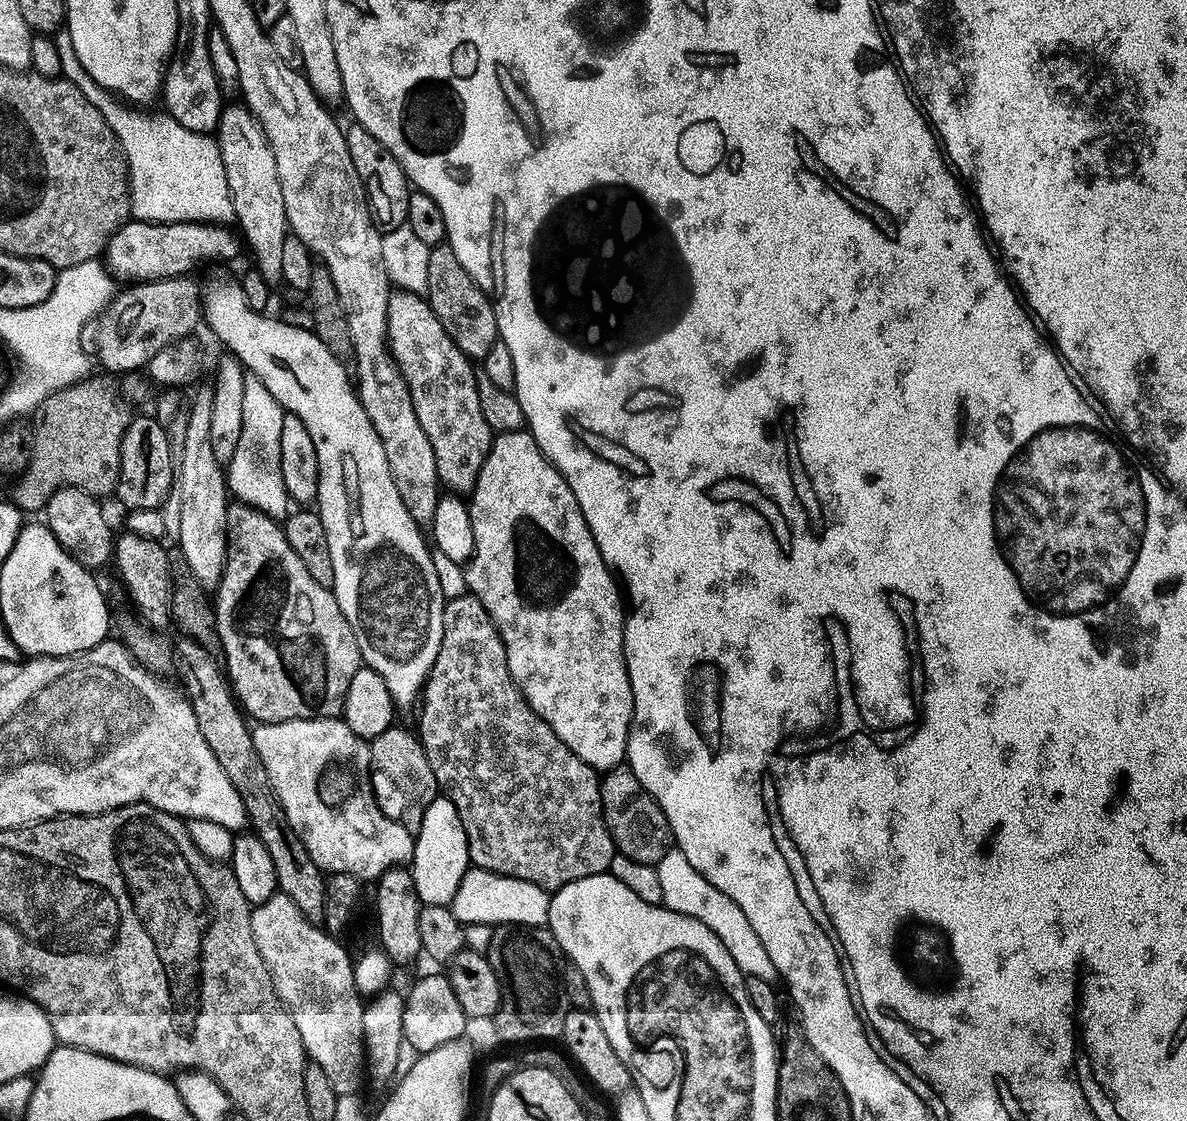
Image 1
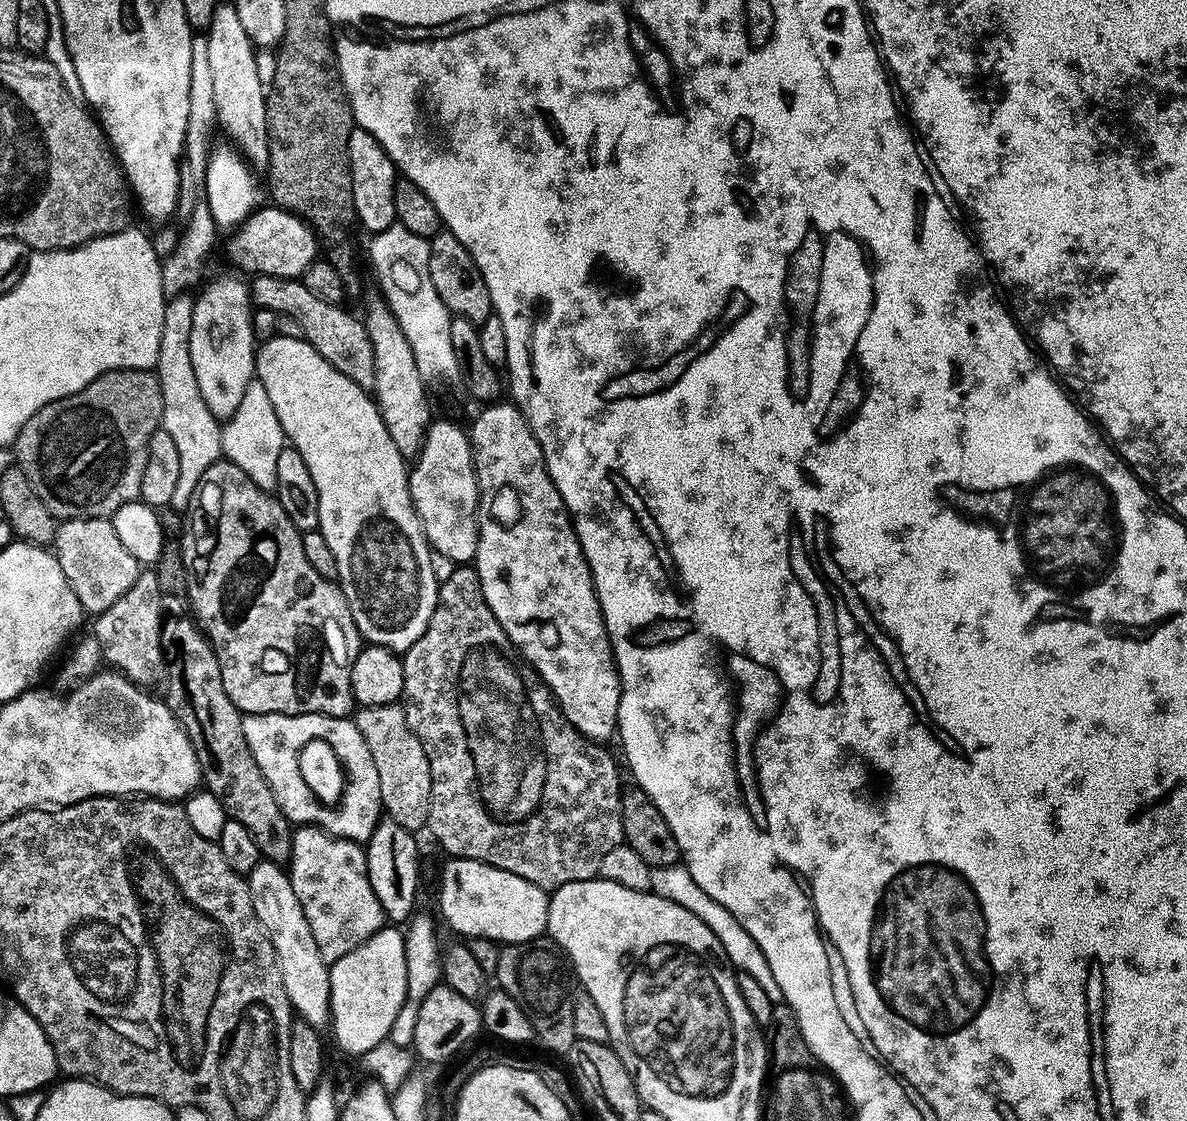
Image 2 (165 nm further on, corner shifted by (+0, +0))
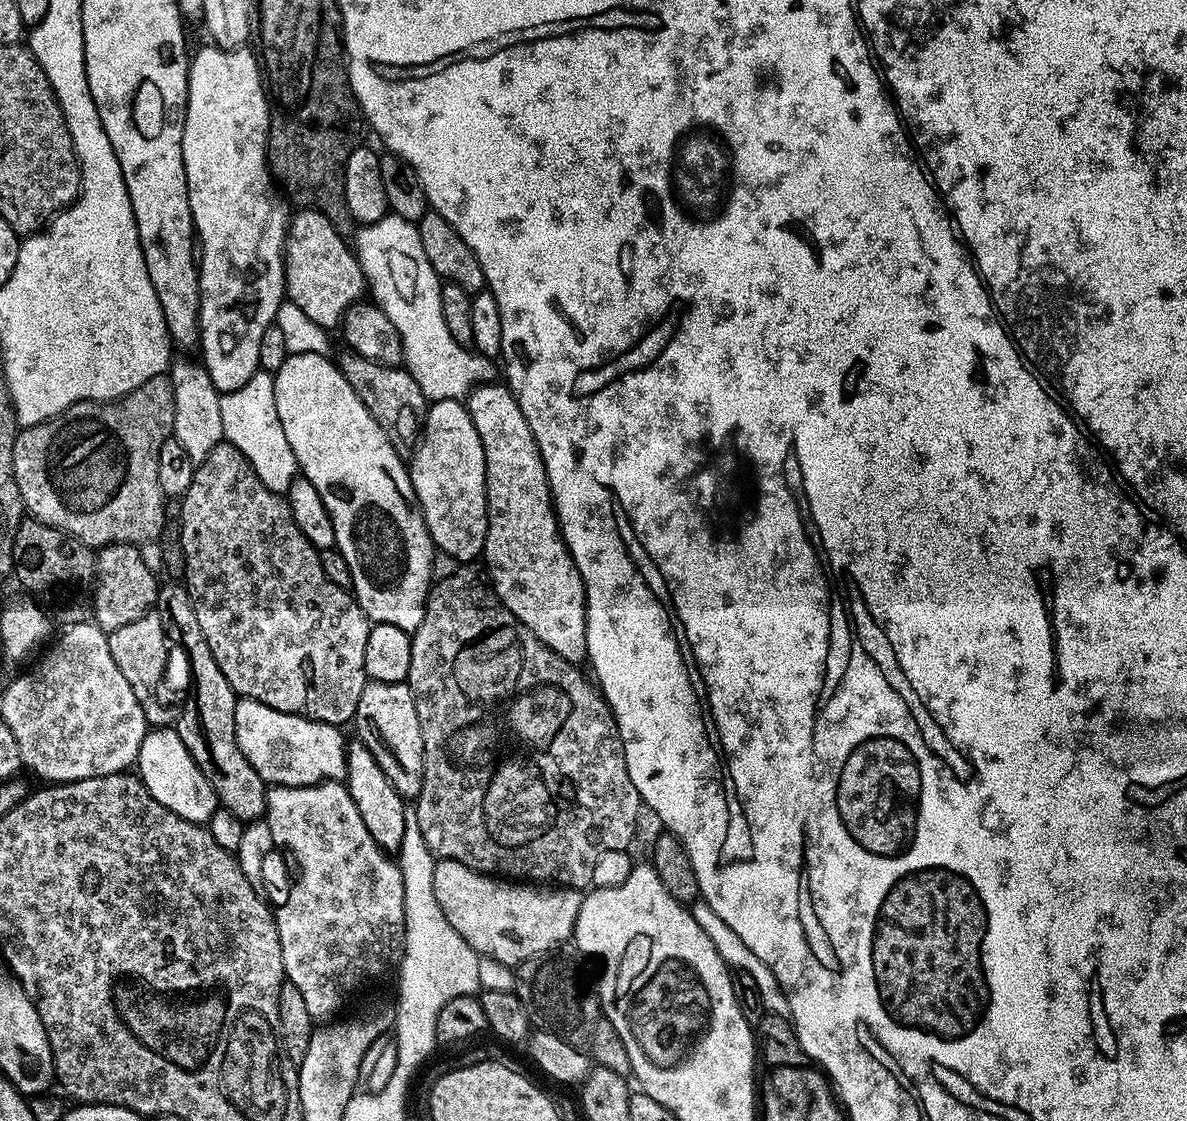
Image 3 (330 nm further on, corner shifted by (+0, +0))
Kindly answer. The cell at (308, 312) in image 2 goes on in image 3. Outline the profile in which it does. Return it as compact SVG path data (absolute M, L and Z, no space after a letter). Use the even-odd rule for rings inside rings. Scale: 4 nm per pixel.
M351 350L345 353L345 356L338 360L338 367L346 382L350 382L354 394L358 394L366 410L370 410L374 422L382 426L394 450L401 454L411 453L424 434L424 419L430 403L422 394L422 386L414 382L407 367L379 364Z

